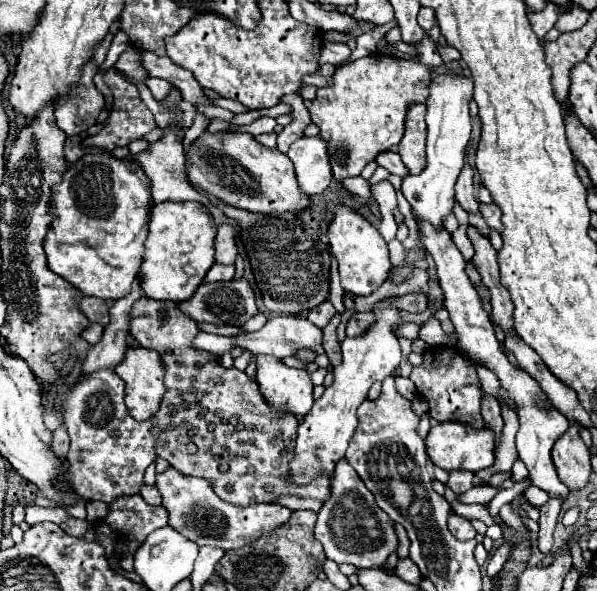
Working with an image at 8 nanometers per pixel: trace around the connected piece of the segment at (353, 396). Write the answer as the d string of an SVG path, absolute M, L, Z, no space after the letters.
M395 305L373 309L375 323L359 337L347 337L341 343L341 365L333 367L333 385L313 403L311 411L301 419L295 441L295 459L291 461L291 481L309 483L321 471L333 475L335 463L345 455L347 443L357 427L357 407L367 399L367 391L375 381L383 381L401 363L401 347L395 329L403 323L401 309Z

